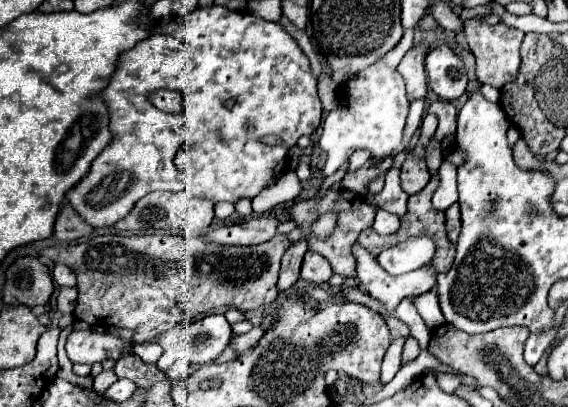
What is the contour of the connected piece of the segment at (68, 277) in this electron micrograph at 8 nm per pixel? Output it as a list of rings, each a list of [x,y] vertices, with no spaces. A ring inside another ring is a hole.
[[[56,264],[52,276],[54,276],[54,282],[58,286],[76,286],[76,274],[74,274],[74,270],[68,268],[68,266],[64,266],[64,264]]]

